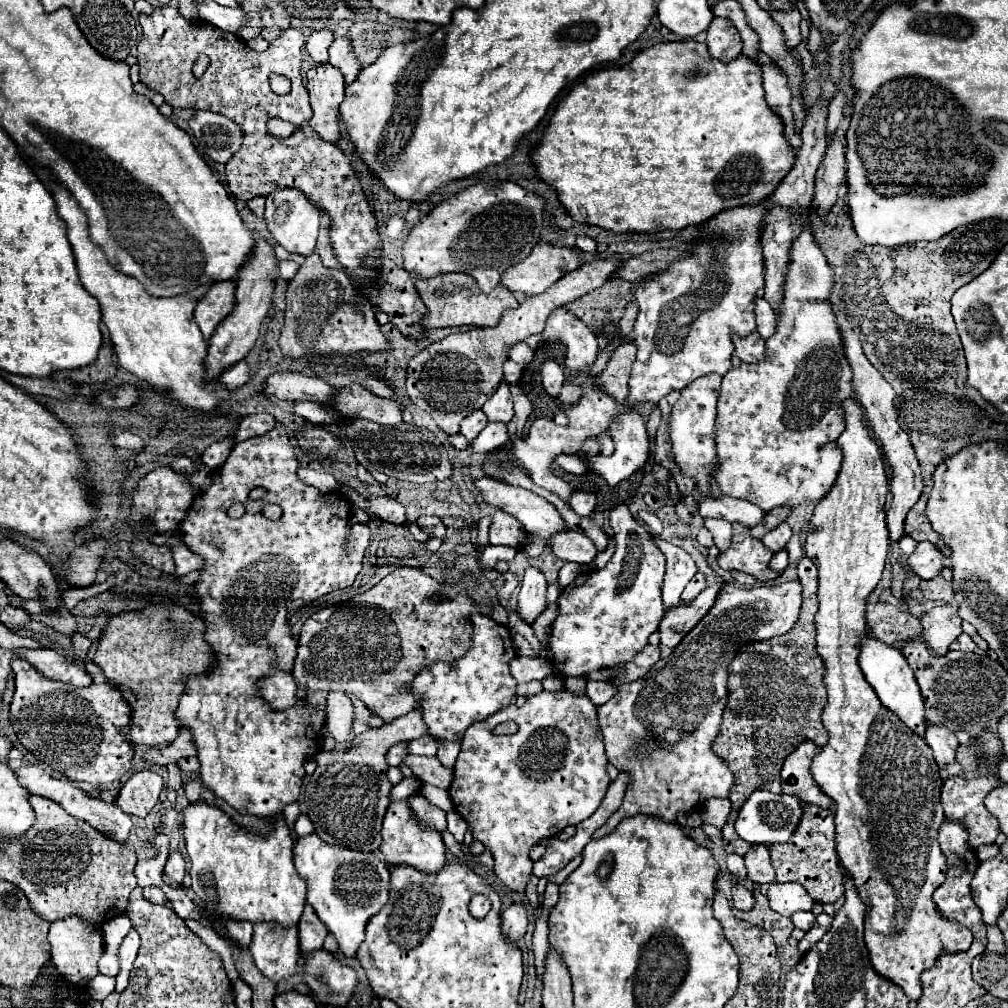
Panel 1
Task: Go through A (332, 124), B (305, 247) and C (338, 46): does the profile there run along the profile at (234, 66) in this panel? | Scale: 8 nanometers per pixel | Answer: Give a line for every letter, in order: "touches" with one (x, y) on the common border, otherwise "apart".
A: touches (310, 118)
B: touches (298, 190)
C: apart

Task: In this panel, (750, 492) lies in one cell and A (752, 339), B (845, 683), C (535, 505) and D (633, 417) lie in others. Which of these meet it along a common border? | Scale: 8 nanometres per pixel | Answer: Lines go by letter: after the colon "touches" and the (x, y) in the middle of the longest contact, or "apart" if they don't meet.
A: touches (760, 359)
B: touches (838, 445)
C: apart
D: apart

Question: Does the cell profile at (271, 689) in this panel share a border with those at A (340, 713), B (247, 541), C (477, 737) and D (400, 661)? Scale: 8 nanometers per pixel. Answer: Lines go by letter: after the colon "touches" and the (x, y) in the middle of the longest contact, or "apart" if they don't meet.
A: apart
B: touches (266, 700)
C: apart
D: touches (293, 679)

